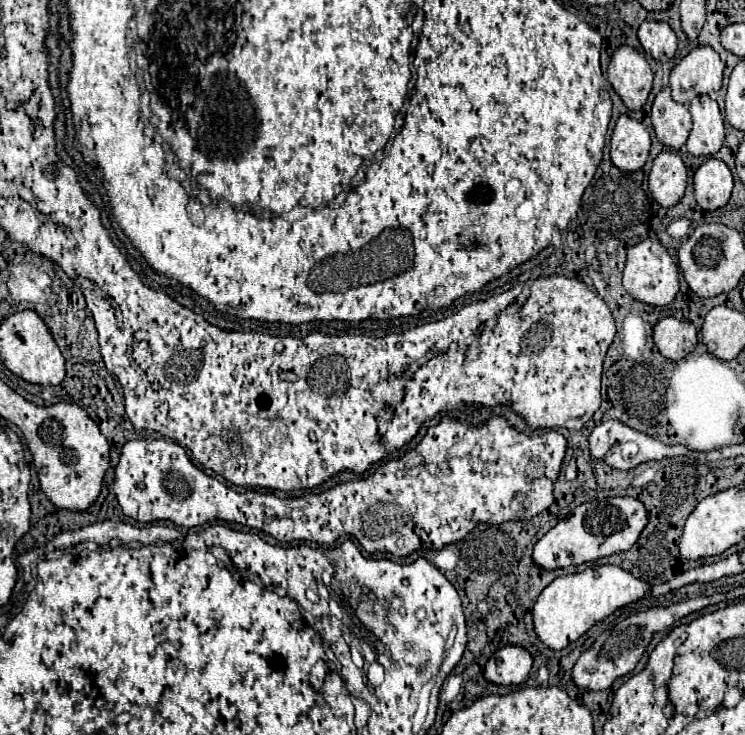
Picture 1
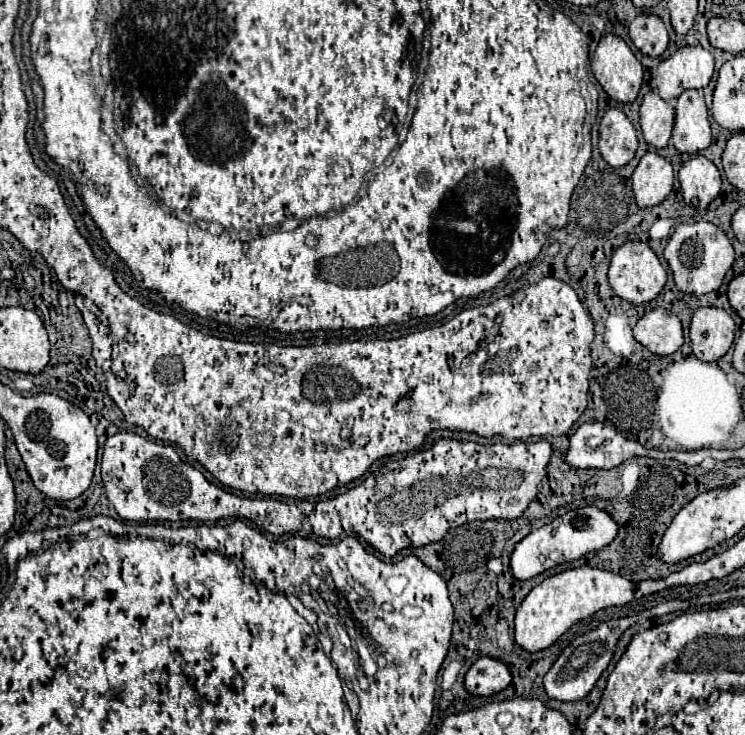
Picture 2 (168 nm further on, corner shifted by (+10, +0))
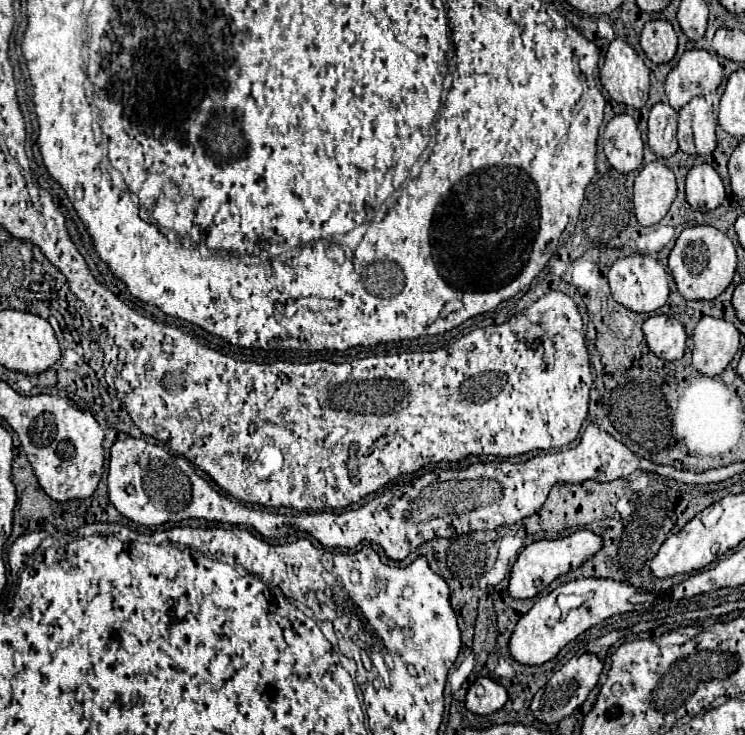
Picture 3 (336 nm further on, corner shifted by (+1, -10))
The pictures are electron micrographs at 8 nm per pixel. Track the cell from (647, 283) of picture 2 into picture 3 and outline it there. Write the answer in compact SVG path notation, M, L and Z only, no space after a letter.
M631 254L627 258L621 258L617 260L609 274L609 286L611 286L611 294L613 298L623 304L625 308L633 310L633 312L639 312L639 314L649 314L649 312L655 312L659 310L667 298L669 298L669 280L667 280L667 272L665 268L655 260L651 258L649 254Z

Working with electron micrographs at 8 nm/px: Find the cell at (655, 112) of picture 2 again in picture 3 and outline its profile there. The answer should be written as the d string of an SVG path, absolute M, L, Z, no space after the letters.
M659 102L651 108L649 112L649 146L659 158L669 158L673 156L679 146L677 146L677 112L665 104Z

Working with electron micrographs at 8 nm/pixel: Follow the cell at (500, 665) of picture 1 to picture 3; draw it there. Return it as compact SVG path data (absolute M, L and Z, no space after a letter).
M477 678L467 692L465 706L473 714L493 714L507 702L507 690L493 678Z

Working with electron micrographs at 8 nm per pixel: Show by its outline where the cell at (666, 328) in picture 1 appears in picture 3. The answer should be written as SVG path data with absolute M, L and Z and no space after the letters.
M651 316L643 324L643 334L649 350L661 360L675 362L685 354L685 328L677 318L671 316Z

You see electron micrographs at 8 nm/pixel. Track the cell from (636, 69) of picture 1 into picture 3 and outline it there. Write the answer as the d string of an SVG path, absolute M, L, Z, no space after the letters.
M615 38L605 54L601 84L615 102L643 108L649 94L649 68L625 40Z

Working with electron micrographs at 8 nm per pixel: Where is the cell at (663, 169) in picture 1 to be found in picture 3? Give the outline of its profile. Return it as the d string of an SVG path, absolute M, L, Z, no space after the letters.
M655 160L647 164L635 178L635 216L641 226L657 224L667 212L677 196L675 174L661 162Z

